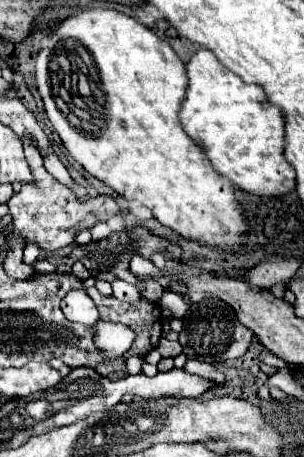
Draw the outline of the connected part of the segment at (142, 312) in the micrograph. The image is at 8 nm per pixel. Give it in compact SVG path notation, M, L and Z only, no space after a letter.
M95 287L89 289L89 297L99 309L99 319L123 323L135 329L135 341L129 349L131 355L141 357L157 347L161 339L161 309L157 303L151 303L143 297L135 303L117 303L115 297L105 297Z

